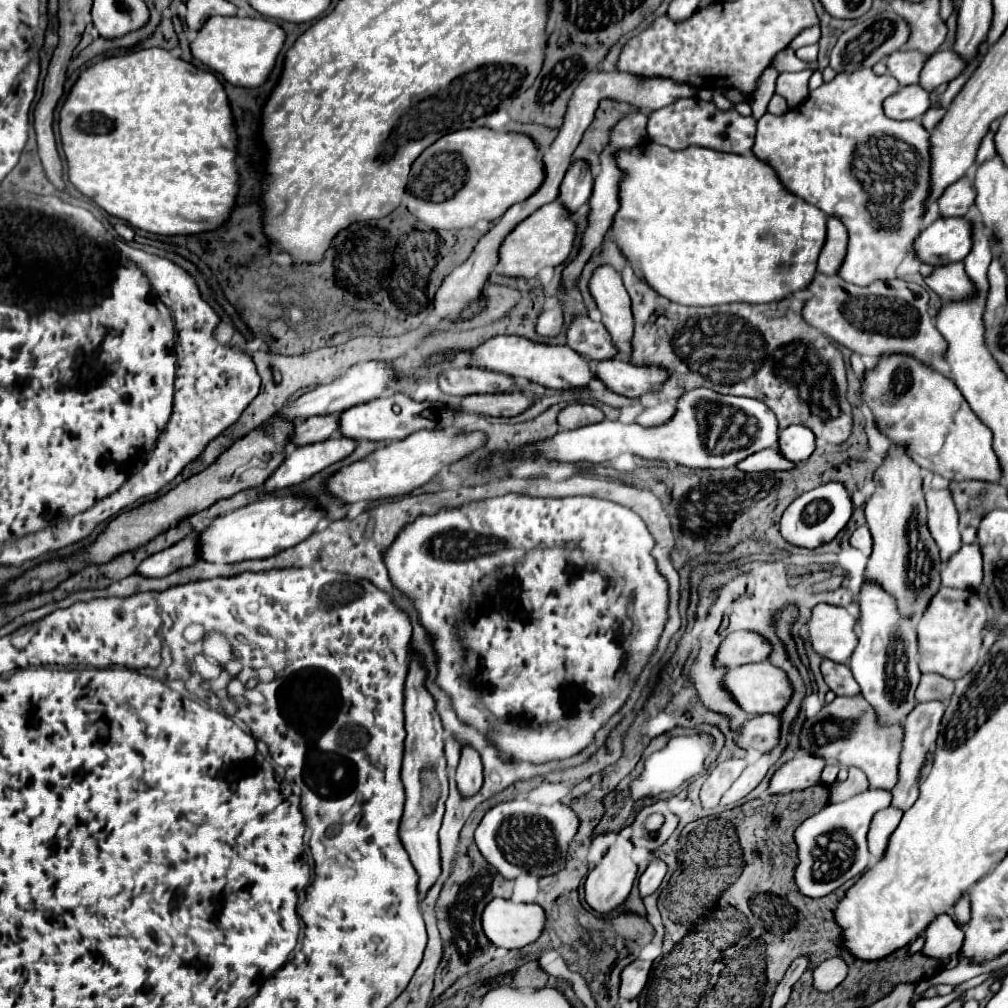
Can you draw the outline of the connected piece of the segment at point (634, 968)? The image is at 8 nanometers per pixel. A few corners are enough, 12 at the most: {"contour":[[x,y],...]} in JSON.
{"contour":[[633,961],[621,973],[621,999],[637,999],[651,961]]}

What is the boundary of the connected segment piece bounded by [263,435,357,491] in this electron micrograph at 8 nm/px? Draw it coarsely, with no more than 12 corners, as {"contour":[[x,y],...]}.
{"contour":[[349,437],[295,447],[263,483],[265,491],[299,485],[353,453]]}

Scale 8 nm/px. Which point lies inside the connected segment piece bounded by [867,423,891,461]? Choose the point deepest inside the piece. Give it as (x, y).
(880, 445)

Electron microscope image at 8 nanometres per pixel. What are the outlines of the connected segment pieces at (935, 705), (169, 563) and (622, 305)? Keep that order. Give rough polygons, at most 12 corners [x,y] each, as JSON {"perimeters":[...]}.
{"perimeters":[[[915,705],[903,723],[893,807],[919,797],[945,705]],[[197,533],[147,557],[135,573],[165,577],[197,561]],[[601,265],[589,293],[619,353],[631,353],[631,299],[621,275]]]}

